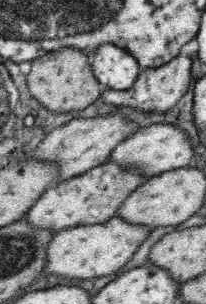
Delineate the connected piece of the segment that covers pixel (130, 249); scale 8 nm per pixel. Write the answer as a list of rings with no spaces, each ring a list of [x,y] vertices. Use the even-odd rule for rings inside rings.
[[[115,216],[104,223],[83,224],[56,231],[47,249],[49,262],[46,264],[45,273],[67,278],[97,278],[113,274],[133,258],[151,230],[151,226],[146,224],[131,224]]]

